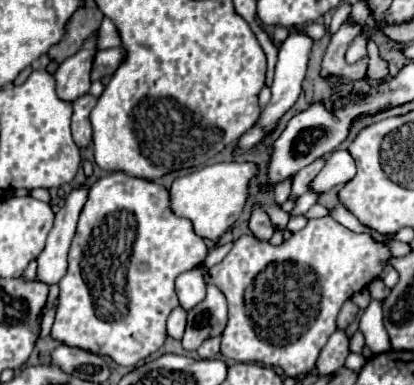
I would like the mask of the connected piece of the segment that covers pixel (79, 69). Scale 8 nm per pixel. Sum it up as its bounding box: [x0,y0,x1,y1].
[56,35,98,101]

